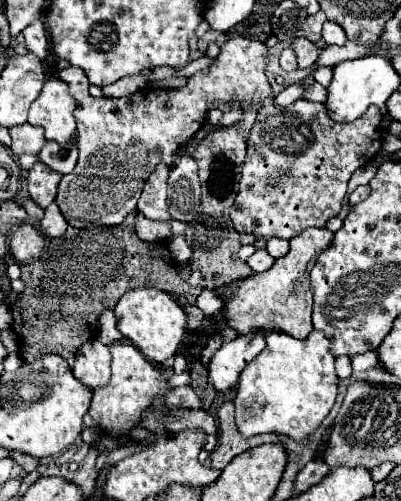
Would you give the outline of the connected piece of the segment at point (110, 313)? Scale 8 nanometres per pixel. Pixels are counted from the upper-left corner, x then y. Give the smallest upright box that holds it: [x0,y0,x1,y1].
[96,309,124,345]

